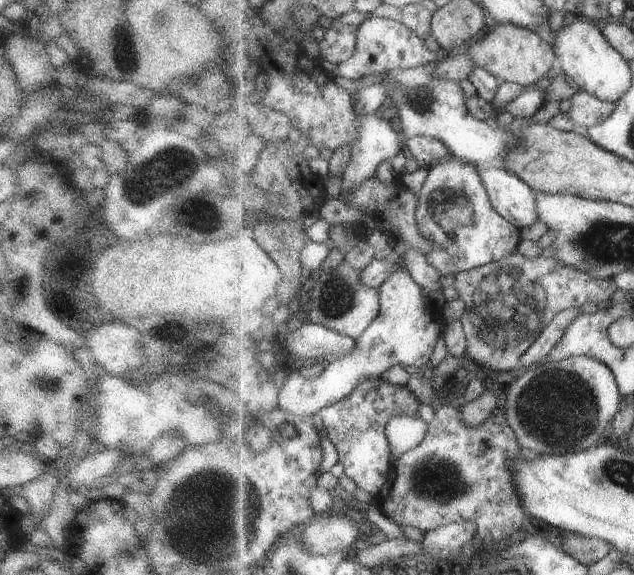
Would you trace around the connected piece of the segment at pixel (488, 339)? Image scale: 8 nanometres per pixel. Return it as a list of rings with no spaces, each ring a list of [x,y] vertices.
[[[516,252],[501,261],[458,273],[456,289],[459,297],[468,306],[462,318],[468,337],[468,356],[494,370],[514,370],[521,366],[522,357],[529,352],[558,314],[563,310],[586,306],[592,302],[614,302],[618,284],[614,282],[614,277],[606,280],[594,278],[590,272],[566,266],[566,262],[560,262],[557,257],[547,258],[539,255],[536,258],[527,258]]]

